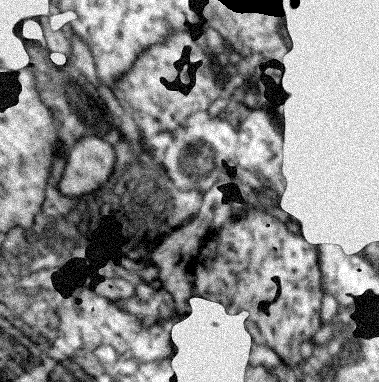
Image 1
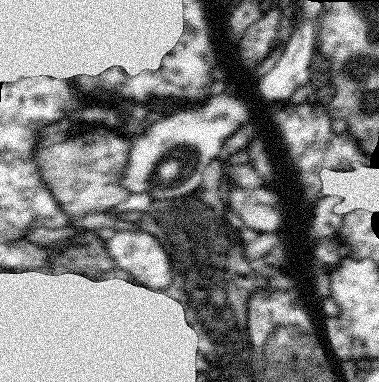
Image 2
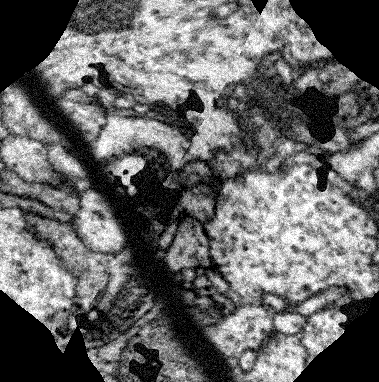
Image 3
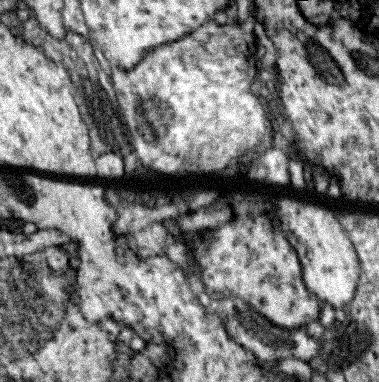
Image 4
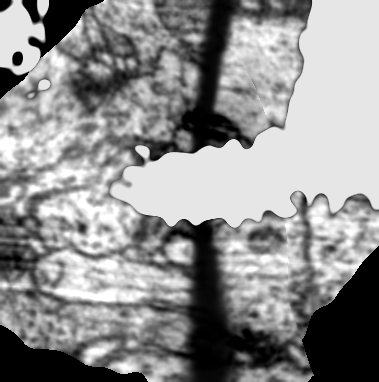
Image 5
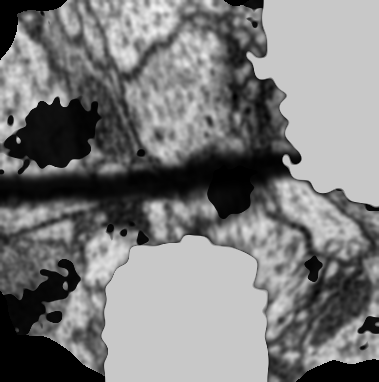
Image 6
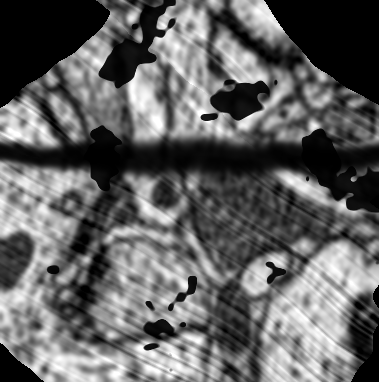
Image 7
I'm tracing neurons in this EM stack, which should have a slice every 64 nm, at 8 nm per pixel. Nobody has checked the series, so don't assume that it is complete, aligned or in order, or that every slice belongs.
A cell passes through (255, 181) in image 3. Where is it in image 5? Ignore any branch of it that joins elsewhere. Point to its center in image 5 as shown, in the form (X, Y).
(108, 215)

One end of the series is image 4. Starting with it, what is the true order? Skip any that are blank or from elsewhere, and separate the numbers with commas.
4, 5, 6, 7, 1, 2, 3

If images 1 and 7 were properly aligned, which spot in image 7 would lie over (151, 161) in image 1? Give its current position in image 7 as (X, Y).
(211, 248)

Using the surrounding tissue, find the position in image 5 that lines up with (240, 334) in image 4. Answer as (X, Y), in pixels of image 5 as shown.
(60, 172)

